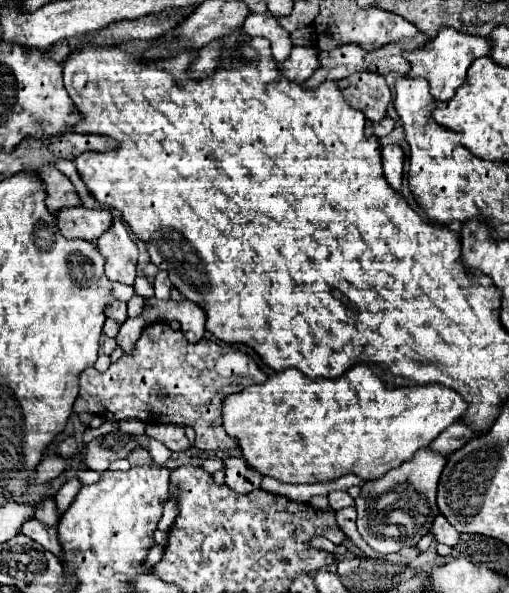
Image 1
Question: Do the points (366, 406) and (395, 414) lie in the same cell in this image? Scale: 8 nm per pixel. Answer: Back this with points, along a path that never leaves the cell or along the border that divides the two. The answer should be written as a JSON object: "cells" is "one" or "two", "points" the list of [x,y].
{"cells":"one","points":[[381,414]]}

